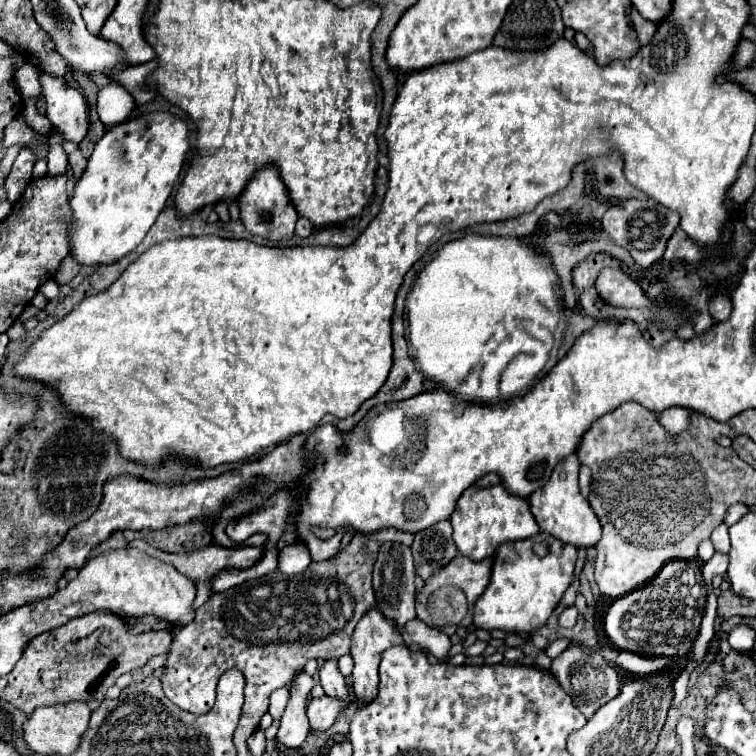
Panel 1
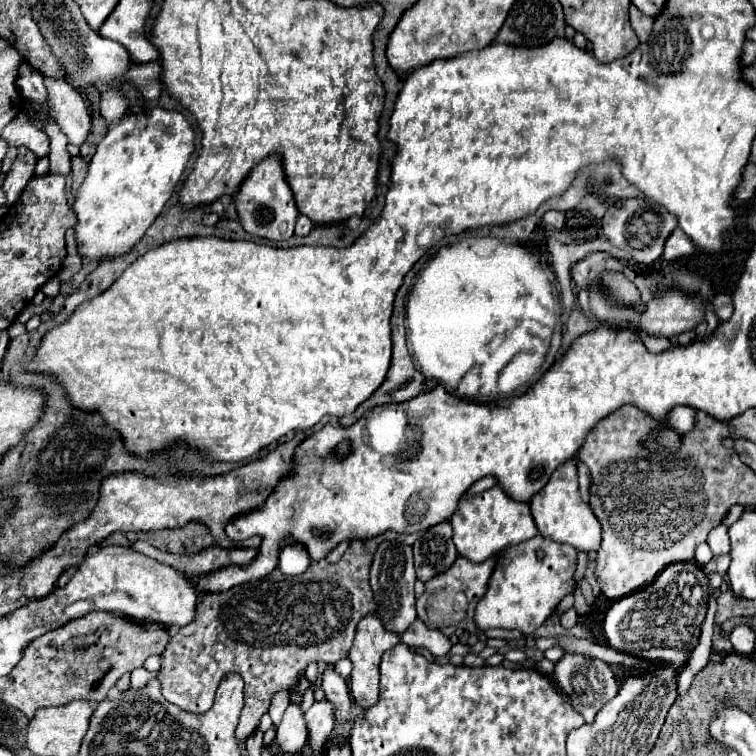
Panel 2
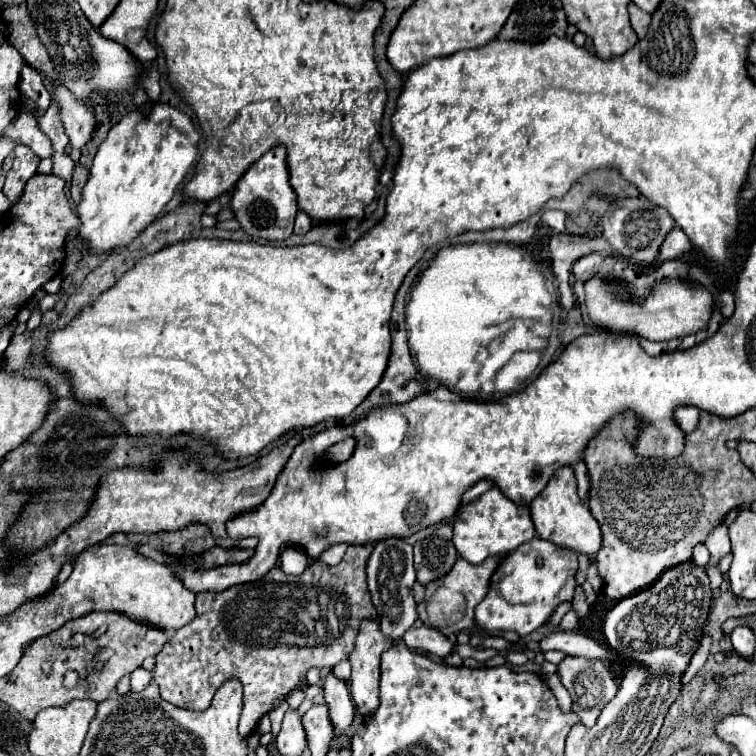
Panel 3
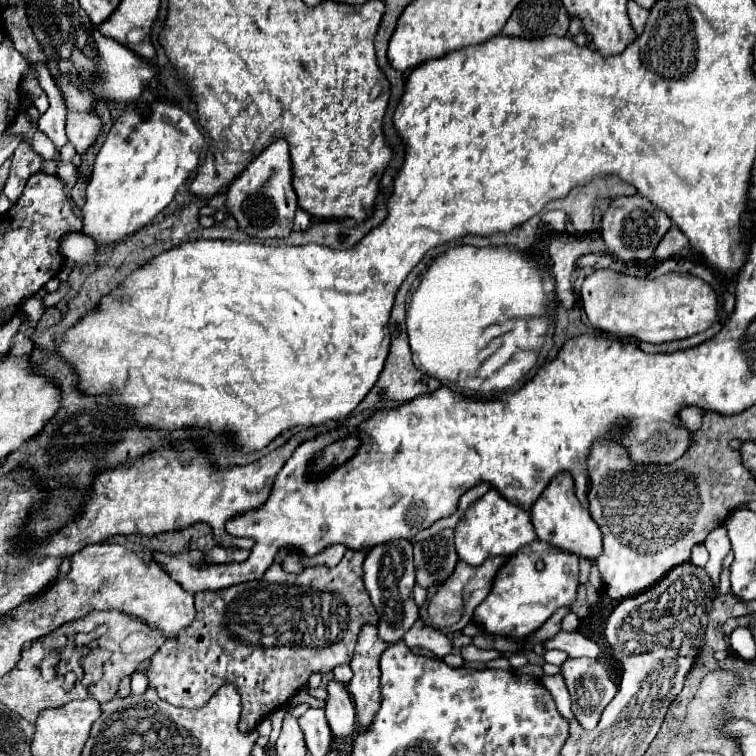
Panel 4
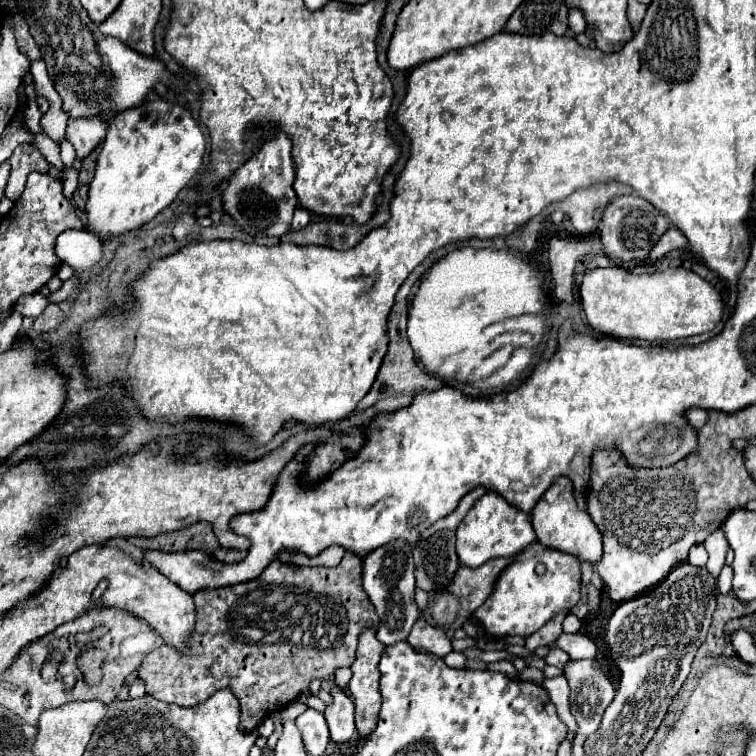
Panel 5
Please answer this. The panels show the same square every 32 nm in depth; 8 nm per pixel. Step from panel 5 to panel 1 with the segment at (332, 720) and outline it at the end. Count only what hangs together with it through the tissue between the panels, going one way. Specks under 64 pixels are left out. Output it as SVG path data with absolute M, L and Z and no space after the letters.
M328 660L324 662L324 666L320 668L320 686L324 688L324 692L328 696L336 696L340 700L348 700L348 688L346 688L346 680L344 676L338 672L336 660Z

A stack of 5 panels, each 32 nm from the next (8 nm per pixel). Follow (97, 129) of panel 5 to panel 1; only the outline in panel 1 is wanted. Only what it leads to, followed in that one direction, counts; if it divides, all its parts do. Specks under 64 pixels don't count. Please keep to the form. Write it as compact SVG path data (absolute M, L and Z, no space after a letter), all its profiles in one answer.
M40 72L40 80L50 122L66 136L66 140L80 144L90 128L86 100L80 88L68 76Z

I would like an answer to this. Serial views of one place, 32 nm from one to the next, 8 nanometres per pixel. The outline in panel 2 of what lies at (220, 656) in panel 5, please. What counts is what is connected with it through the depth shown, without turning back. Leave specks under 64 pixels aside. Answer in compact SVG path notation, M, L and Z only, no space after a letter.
M420 531L406 536L384 534L364 542L354 540L344 552L344 556L340 558L340 562L336 564L328 564L324 560L312 562L308 570L300 576L286 576L276 568L260 580L234 586L220 594L210 594L210 592L204 594L202 600L196 604L196 618L190 624L178 628L172 634L166 650L160 654L162 664L160 664L160 670L156 672L156 680L162 686L162 694L166 696L168 702L180 706L182 710L206 712L214 702L218 684L230 672L242 676L244 707L235 734L240 740L246 740L258 728L262 714L268 712L272 696L282 690L292 690L292 686L296 686L296 680L304 676L308 664L316 662L316 664L328 666L348 656L358 622L364 616L376 612L376 604L368 584L368 568L376 546L382 540L402 540L406 544L414 544L416 539L423 536L424 531Z

